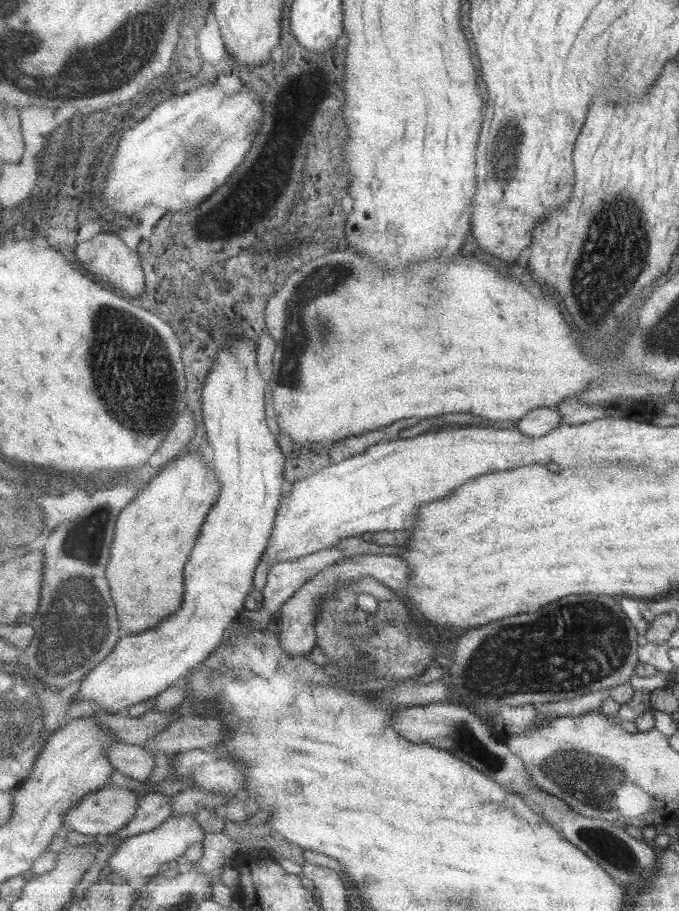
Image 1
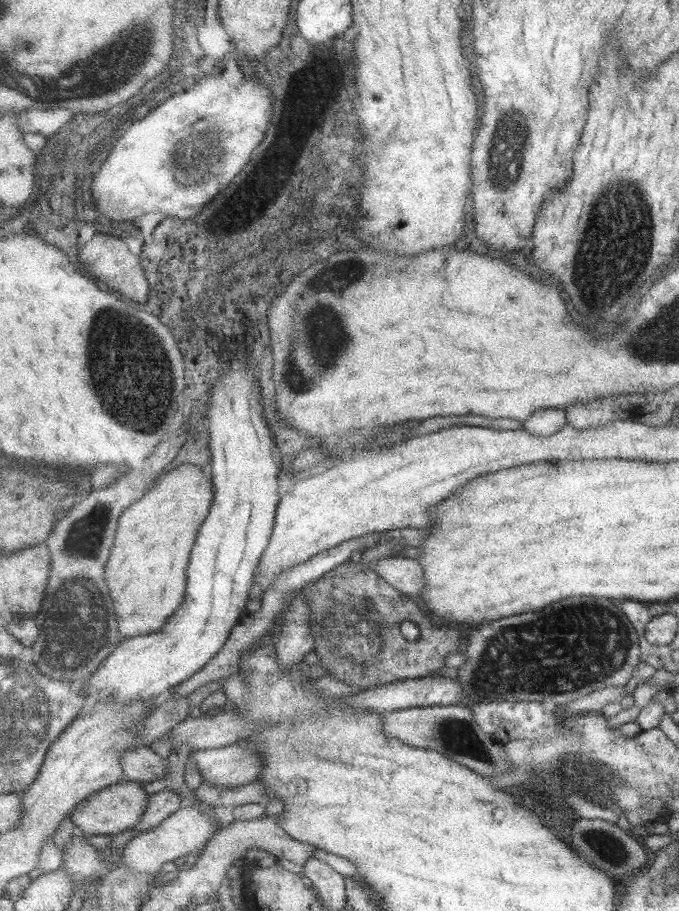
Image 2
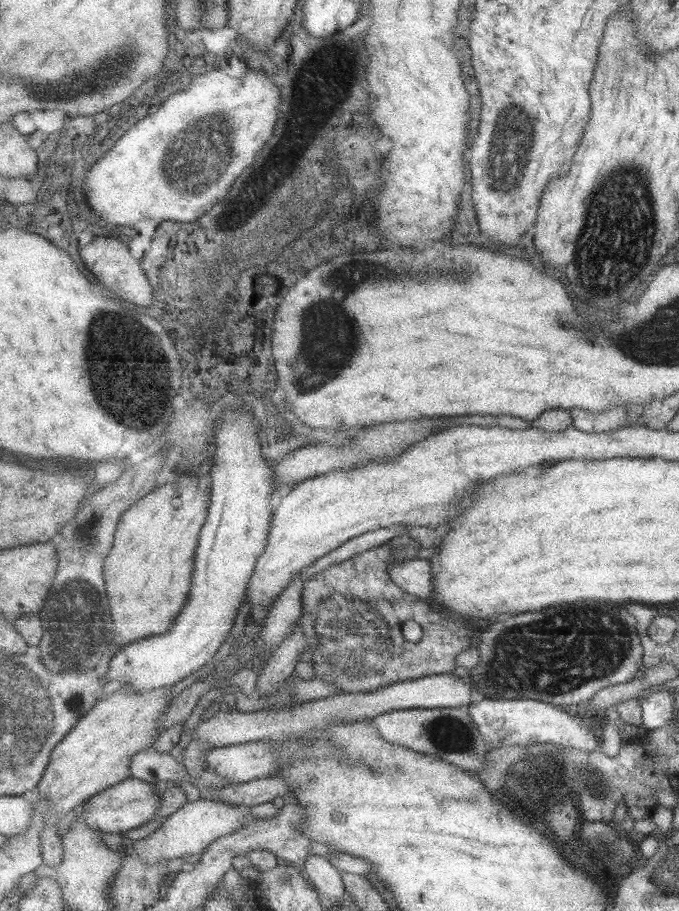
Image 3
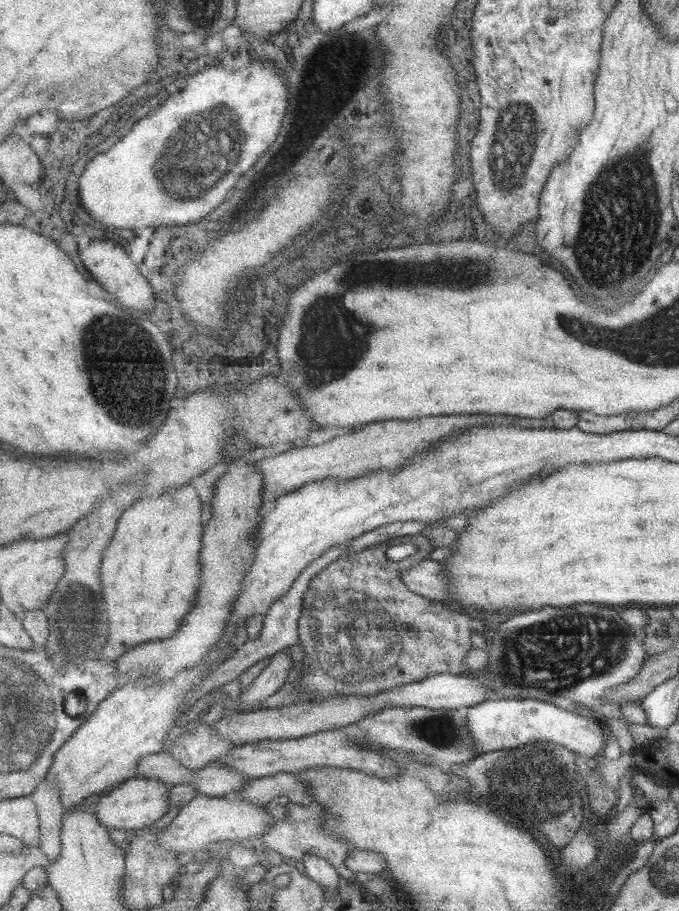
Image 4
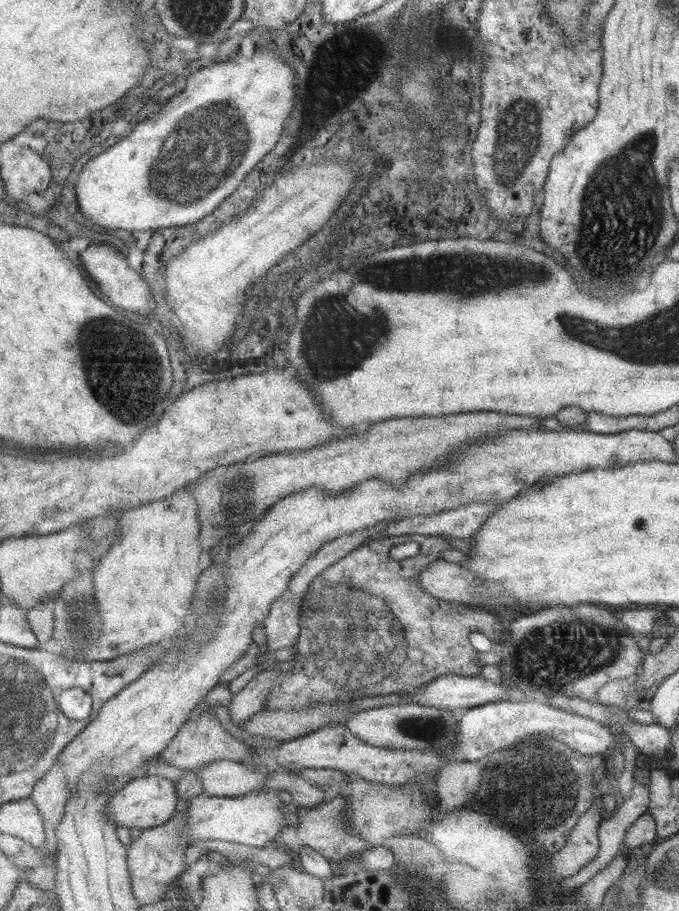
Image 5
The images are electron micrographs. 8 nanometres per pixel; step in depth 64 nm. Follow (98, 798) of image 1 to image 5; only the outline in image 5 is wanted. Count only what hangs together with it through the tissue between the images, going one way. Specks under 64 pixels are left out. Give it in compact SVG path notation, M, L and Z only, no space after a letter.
M150 775L147 777L132 777L124 781L121 786L113 792L112 798L109 798L107 806L107 815L117 826L127 828L150 829L156 826L164 825L173 818L177 812L177 806L181 802L177 784L163 776Z

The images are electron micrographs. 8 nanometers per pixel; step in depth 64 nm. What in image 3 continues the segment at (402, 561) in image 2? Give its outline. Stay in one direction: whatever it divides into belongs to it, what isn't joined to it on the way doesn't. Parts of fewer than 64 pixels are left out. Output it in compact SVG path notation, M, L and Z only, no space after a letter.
M415 559L393 566L389 575L403 590L417 595L421 599L430 600L435 596L433 583L433 565L427 559Z

